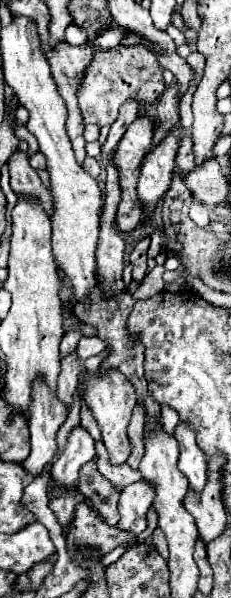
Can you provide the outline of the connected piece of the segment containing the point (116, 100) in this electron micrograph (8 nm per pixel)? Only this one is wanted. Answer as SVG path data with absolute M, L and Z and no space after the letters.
M132 44L124 48L114 50L98 50L94 48L94 58L88 64L86 72L82 74L80 86L78 86L78 108L82 112L84 124L112 124L116 122L120 106L128 98L140 98L140 106L154 104L158 96L164 92L164 78L162 68L156 62L156 56L146 50L142 44Z

